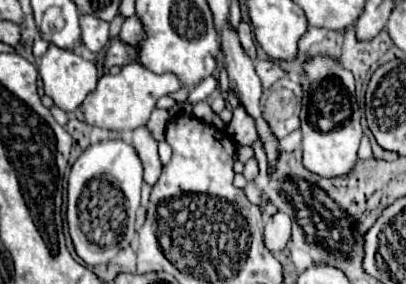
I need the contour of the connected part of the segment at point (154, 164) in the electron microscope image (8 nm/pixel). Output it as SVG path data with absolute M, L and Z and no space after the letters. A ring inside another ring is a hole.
M142 126L142 128L136 128L132 132L132 144L134 144L134 150L138 152L138 158L140 158L142 166L144 166L144 182L154 186L158 182L158 176L160 176L160 170L162 170L162 164L158 160L156 140Z

